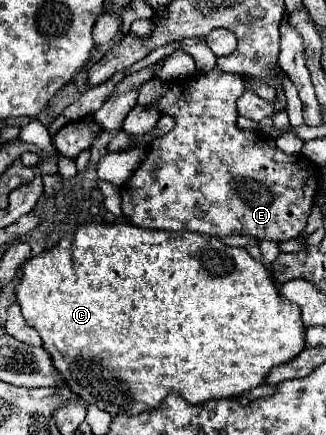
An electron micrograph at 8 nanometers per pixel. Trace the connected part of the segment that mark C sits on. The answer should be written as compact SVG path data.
M128 222L114 224L78 224L74 232L68 232L56 246L46 248L42 254L32 256L22 266L22 276L16 286L16 302L22 308L24 322L32 326L40 338L42 346L48 350L54 366L64 376L66 384L74 394L84 398L88 404L94 404L112 416L116 414L140 414L148 408L158 406L168 394L178 394L190 404L202 404L212 398L230 398L248 392L262 384L264 376L278 364L290 362L304 348L304 324L296 304L280 300L274 282L264 268L256 262L244 248L226 246L216 236L204 236L198 232L168 232L168 230L148 230Z

